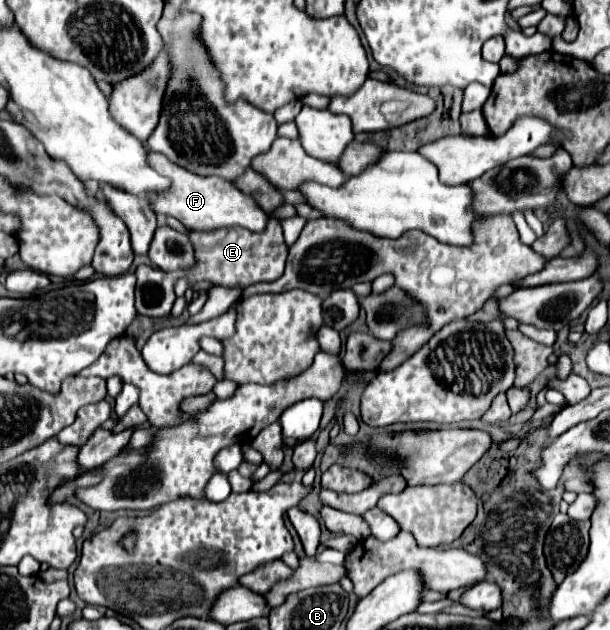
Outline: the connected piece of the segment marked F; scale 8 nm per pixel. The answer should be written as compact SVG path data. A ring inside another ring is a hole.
M149 153L149 161L151 167L155 167L155 171L171 179L171 189L167 191L167 195L151 195L151 207L155 213L175 217L191 231L217 231L221 227L245 227L255 233L265 231L269 215L257 205L257 201L251 195L239 191L235 183L219 177L193 175L187 169L167 161L161 153Z

